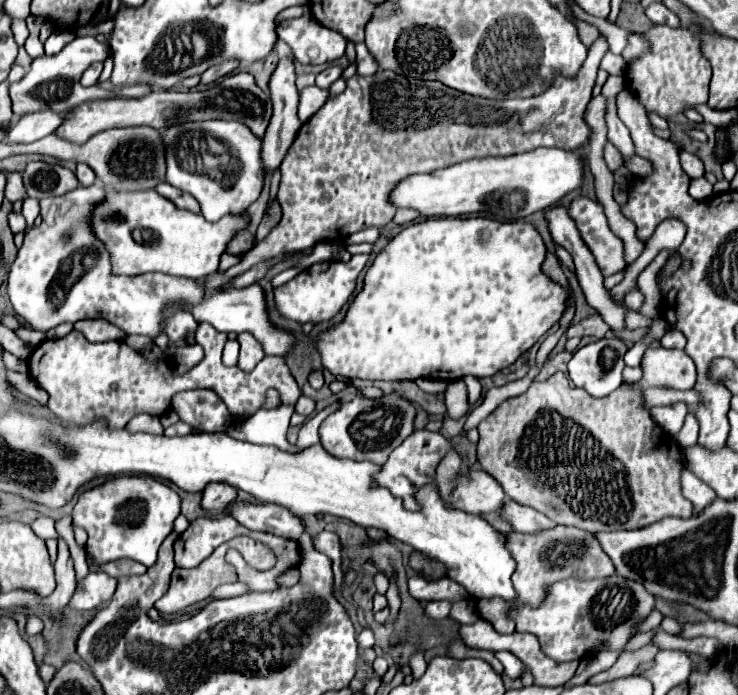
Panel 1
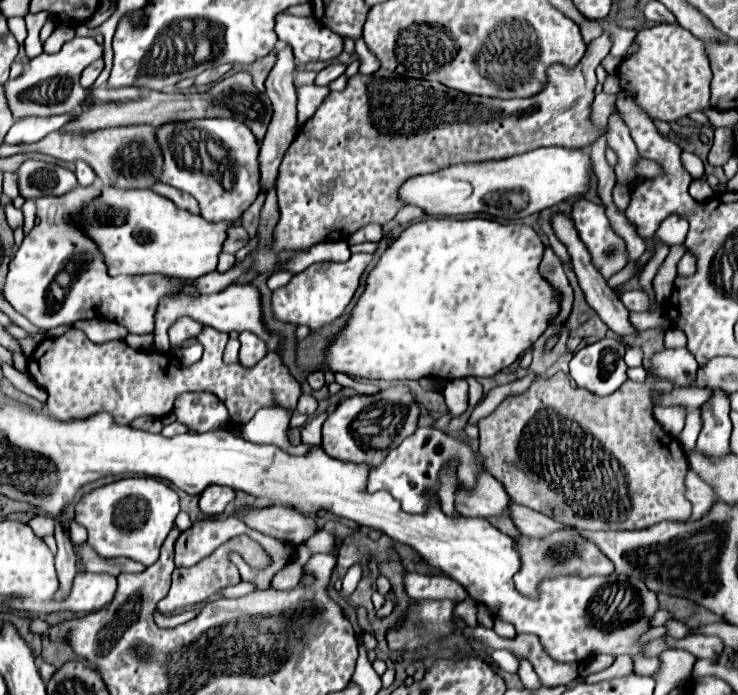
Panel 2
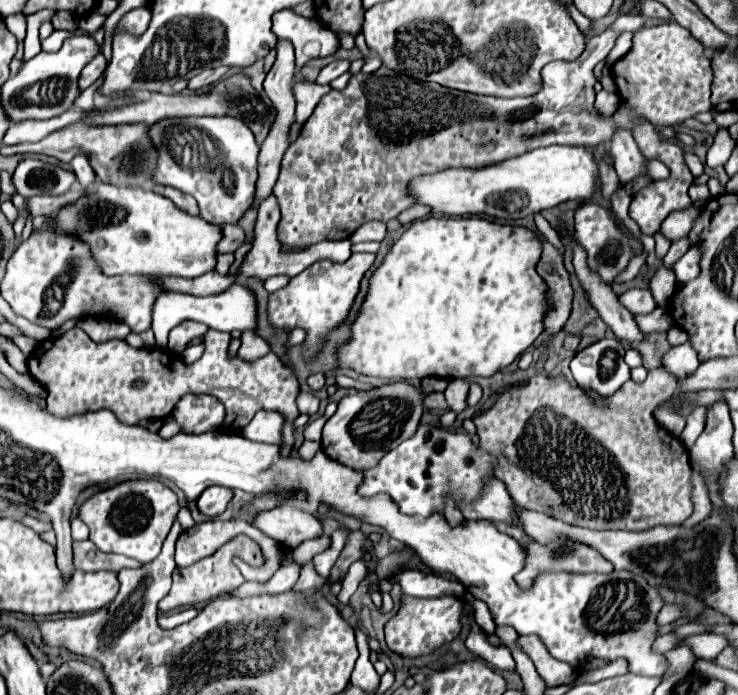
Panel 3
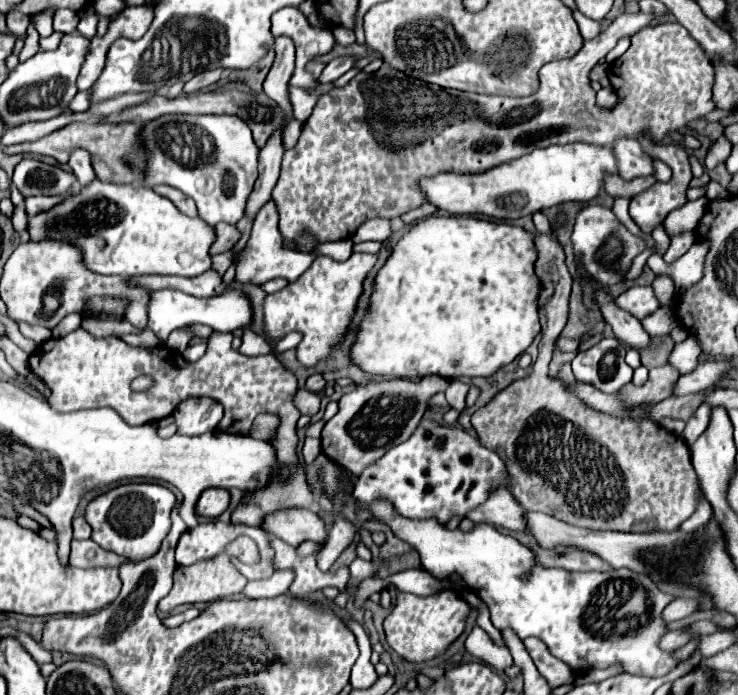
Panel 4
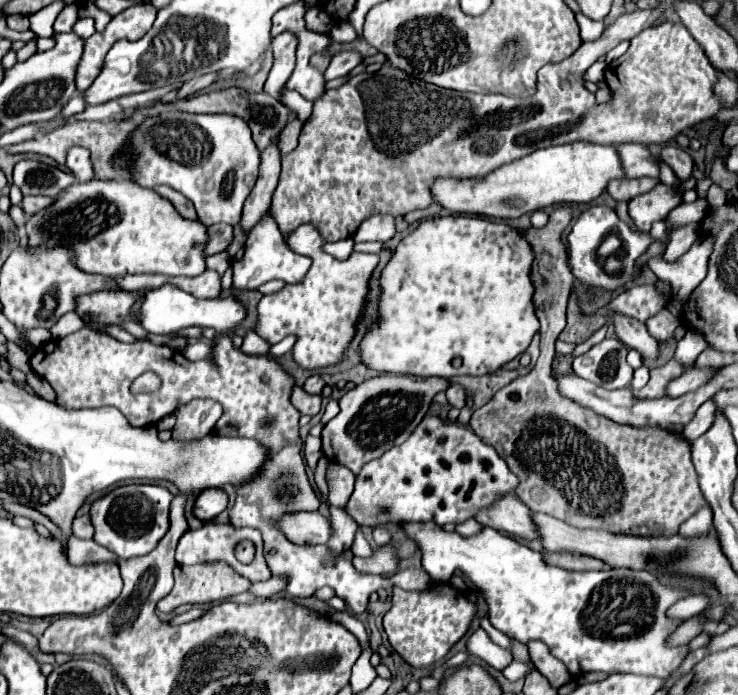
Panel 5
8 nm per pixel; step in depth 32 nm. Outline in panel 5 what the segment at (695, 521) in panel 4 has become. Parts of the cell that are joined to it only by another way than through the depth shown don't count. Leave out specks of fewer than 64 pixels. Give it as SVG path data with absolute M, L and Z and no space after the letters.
M704 506L696 512L696 516L692 516L688 522L684 522L680 526L682 536L696 536L696 534L704 534L712 528L712 510L710 506Z

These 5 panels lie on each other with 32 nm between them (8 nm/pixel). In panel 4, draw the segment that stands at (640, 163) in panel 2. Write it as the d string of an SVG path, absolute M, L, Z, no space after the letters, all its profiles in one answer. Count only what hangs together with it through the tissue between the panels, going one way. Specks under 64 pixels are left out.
M654 160L654 177L657 181L668 182L672 177L670 168L660 160Z

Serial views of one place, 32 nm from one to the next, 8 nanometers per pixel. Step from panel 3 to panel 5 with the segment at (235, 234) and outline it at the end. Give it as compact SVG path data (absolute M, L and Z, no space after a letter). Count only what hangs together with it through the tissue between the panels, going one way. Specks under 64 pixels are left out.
M214 224L210 226L210 240L206 244L206 256L224 252L234 240L234 228L228 224Z

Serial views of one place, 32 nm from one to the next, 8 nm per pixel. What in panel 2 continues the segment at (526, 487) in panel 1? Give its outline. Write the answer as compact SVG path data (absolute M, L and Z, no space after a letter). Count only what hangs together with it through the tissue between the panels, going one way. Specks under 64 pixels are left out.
M552 376L552 378L536 378L532 382L532 386L518 396L510 396L506 398L490 416L482 418L478 422L478 430L480 430L480 456L482 456L482 464L484 468L488 468L488 472L492 476L496 476L496 480L500 480L504 484L504 490L508 492L510 500L516 504L524 504L532 510L538 510L554 520L560 520L560 524L564 526L574 526L580 530L642 530L648 528L652 524L658 524L662 520L688 520L692 514L692 504L690 500L684 496L684 486L682 480L686 476L688 470L688 462L686 462L686 454L682 452L682 446L678 444L676 438L672 438L670 434L666 434L660 424L652 418L652 400L650 400L650 390L672 390L674 386L662 382L662 380L654 380L654 382L624 382L622 388L618 388L614 394L598 398L592 396L590 392L584 392L584 388L572 388L568 376Z

